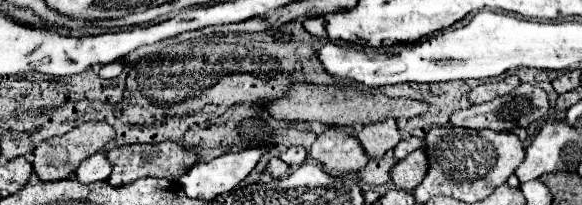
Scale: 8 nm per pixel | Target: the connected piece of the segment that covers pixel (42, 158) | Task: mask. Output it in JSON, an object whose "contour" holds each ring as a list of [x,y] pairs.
{"contour":[[[92,121],[92,123],[80,123],[78,127],[74,127],[66,135],[46,139],[46,141],[42,141],[32,151],[32,167],[34,167],[34,173],[42,181],[60,181],[60,179],[66,179],[66,177],[70,177],[78,169],[78,165],[80,165],[82,159],[86,159],[86,157],[102,151],[104,145],[114,139],[114,135],[116,133],[114,133],[114,129],[108,123]]]}

